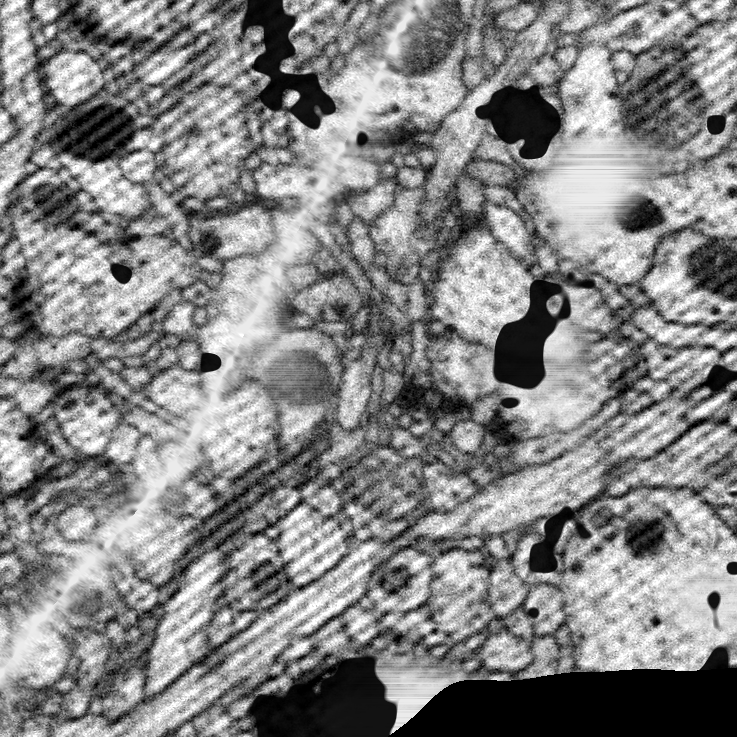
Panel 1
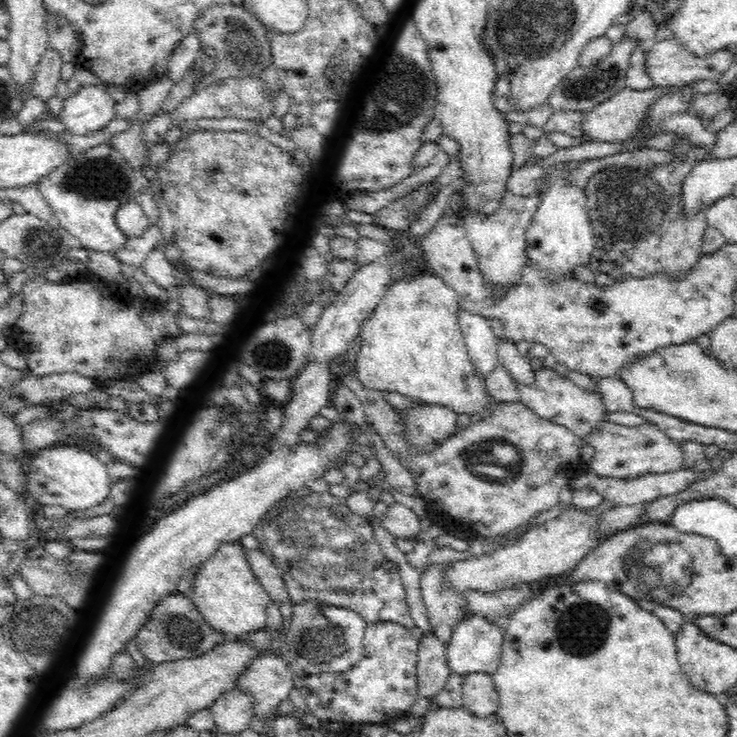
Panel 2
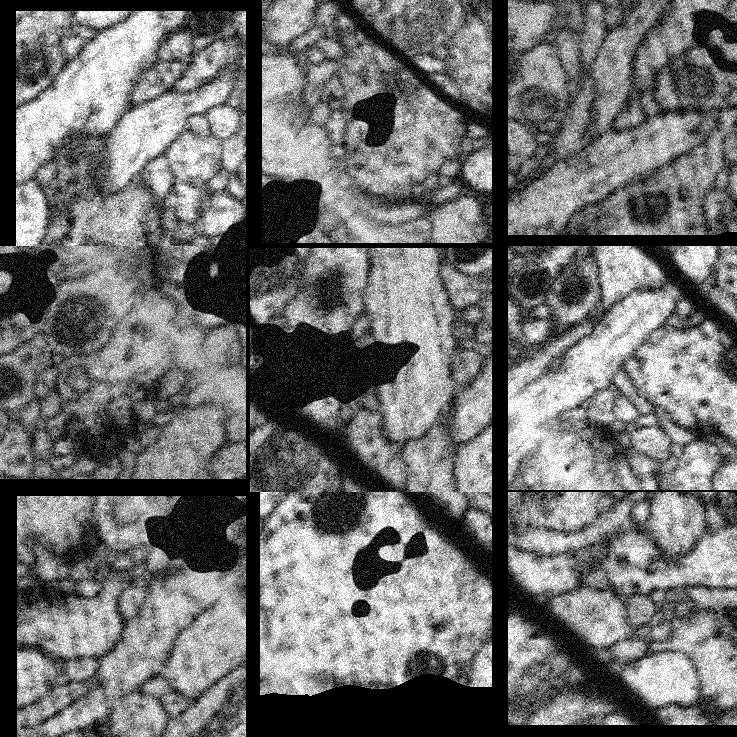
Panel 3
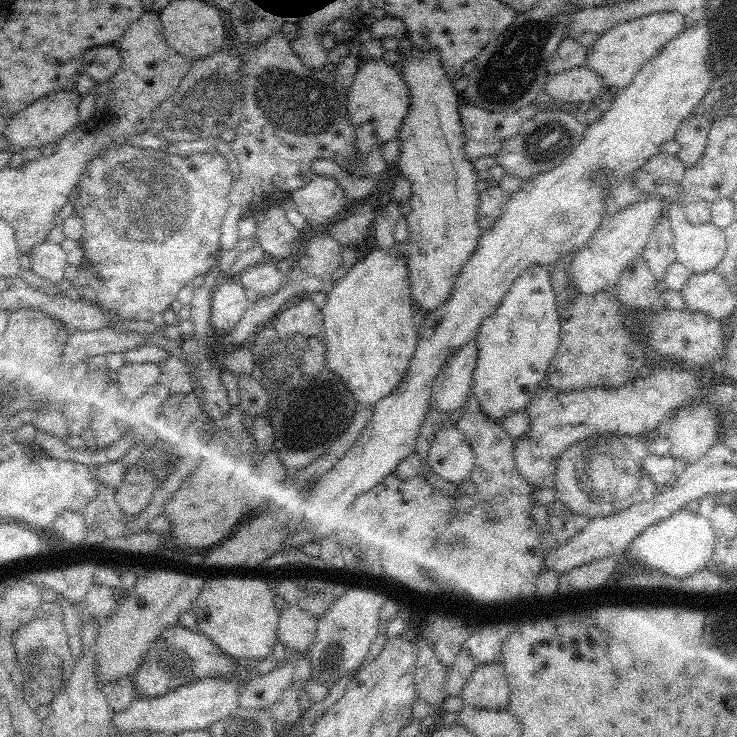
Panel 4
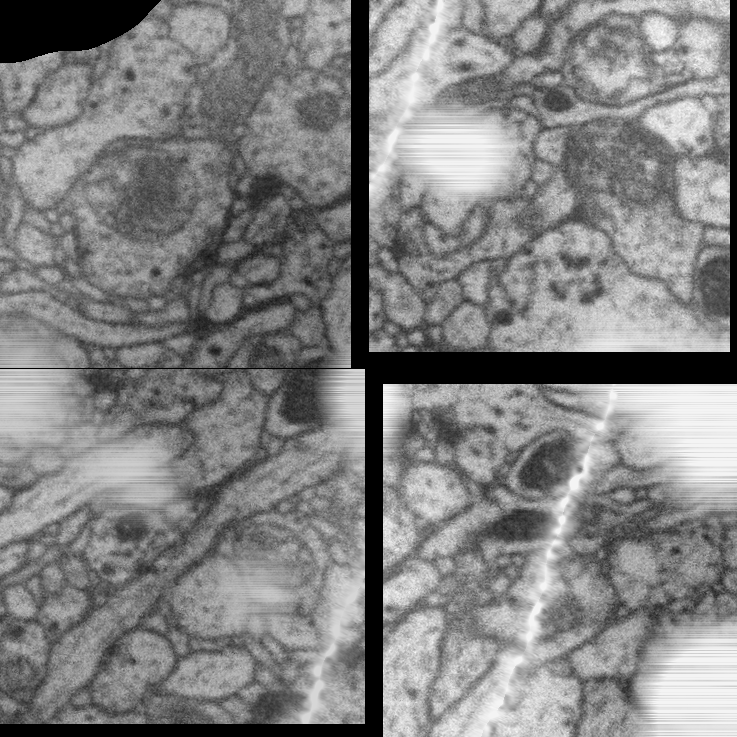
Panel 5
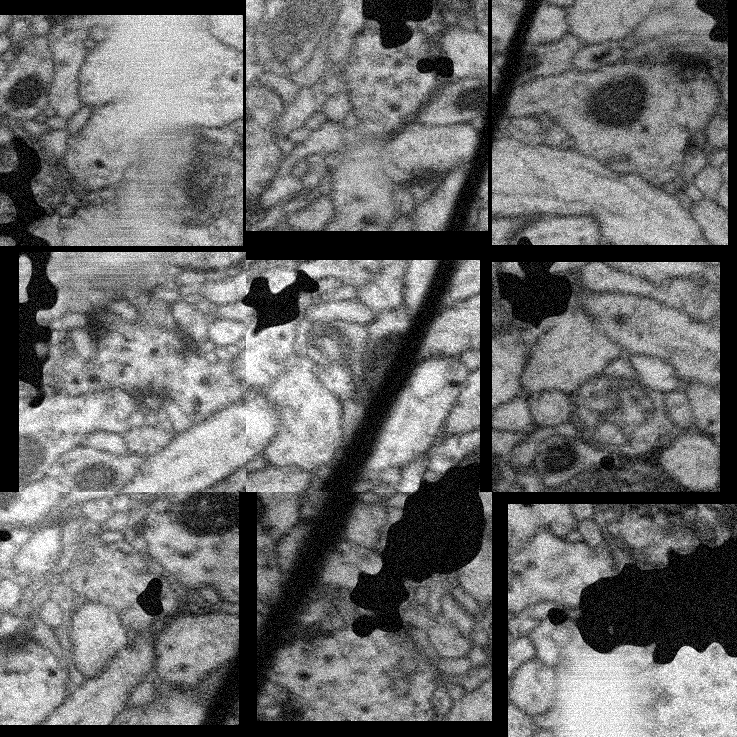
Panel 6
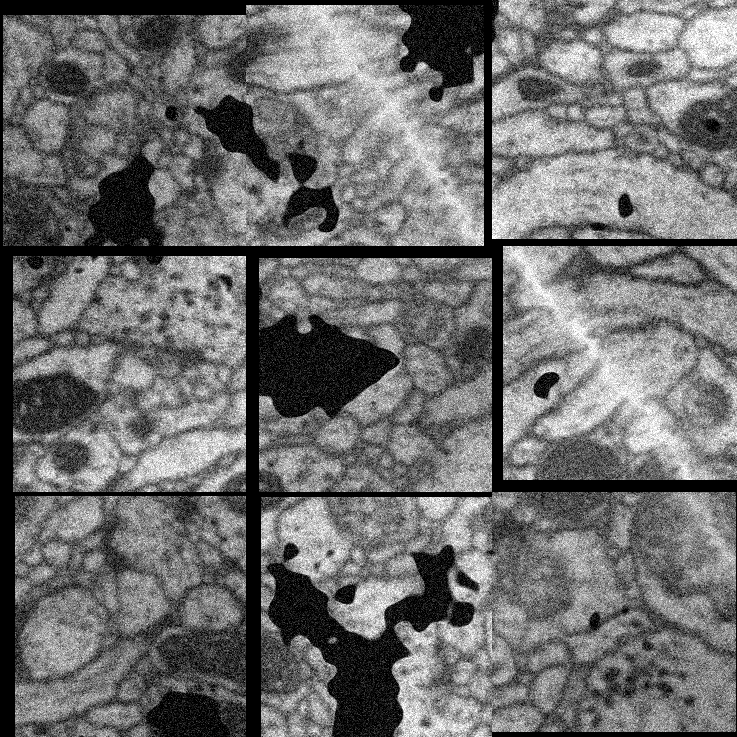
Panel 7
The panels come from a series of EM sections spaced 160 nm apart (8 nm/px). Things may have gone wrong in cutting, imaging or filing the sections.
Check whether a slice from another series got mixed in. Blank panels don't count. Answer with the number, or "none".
none

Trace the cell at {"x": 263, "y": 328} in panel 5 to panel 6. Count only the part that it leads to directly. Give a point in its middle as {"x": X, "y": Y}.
{"x": 251, "y": 360}

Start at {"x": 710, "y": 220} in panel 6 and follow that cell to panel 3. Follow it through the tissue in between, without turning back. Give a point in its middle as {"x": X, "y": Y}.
{"x": 221, "y": 211}

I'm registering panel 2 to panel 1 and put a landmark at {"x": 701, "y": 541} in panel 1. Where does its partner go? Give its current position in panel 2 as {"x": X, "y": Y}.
{"x": 641, "y": 638}

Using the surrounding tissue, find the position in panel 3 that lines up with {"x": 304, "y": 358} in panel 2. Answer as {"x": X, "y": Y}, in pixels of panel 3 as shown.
{"x": 555, "y": 290}

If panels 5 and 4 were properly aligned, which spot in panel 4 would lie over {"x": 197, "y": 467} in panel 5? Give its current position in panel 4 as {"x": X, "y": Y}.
{"x": 211, "y": 507}

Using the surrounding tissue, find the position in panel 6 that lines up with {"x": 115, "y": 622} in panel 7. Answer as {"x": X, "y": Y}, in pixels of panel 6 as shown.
{"x": 80, "y": 664}

